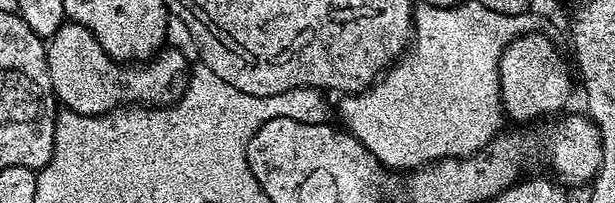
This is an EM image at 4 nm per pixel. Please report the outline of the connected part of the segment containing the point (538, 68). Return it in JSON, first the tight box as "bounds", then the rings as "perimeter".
{"bounds":[498,33,570,124],"perimeter":[[[541,33],[524,34],[504,48],[500,56],[498,79],[502,89],[502,109],[514,124],[526,124],[545,114],[557,115],[570,102],[570,70],[558,50]]]}

